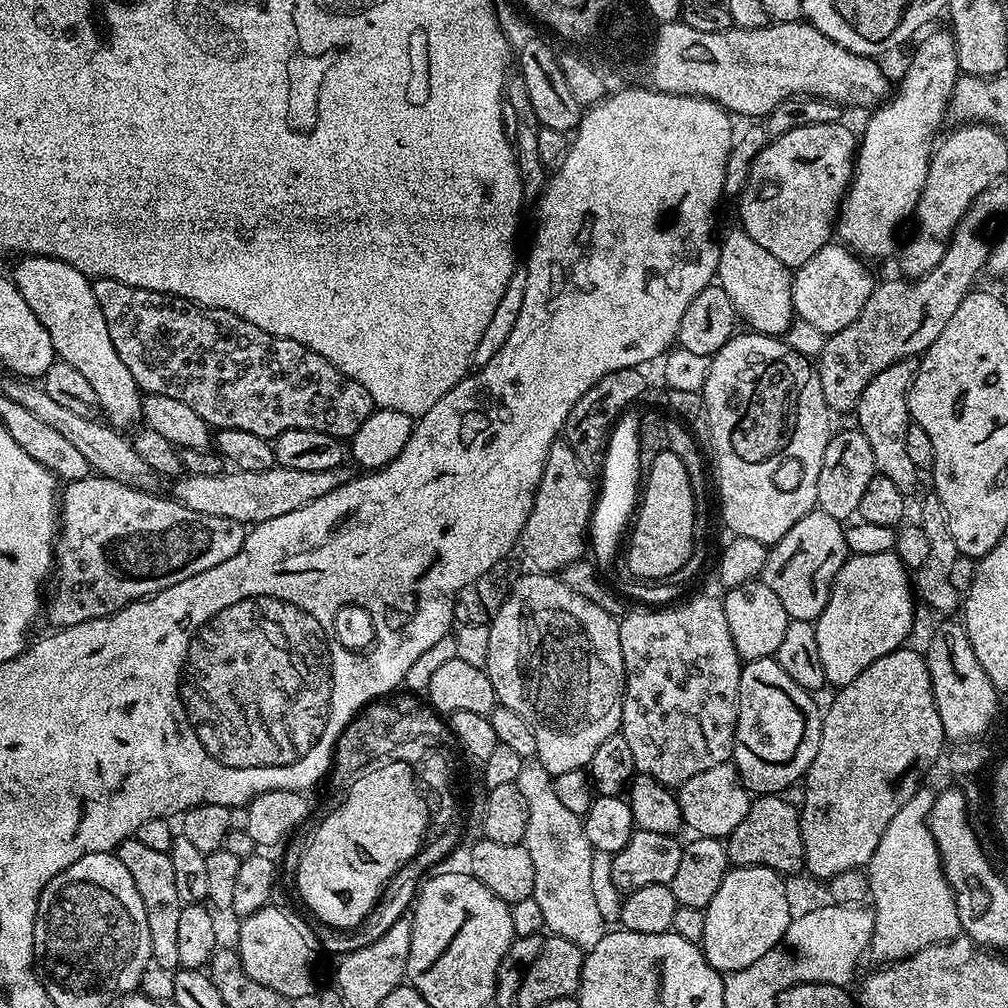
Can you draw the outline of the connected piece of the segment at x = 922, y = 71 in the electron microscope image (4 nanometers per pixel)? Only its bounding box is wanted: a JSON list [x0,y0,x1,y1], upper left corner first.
[834,31,961,262]

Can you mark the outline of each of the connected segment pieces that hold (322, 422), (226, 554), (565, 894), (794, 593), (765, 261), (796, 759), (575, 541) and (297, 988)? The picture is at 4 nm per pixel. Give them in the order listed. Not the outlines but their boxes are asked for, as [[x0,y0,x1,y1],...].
[[92,279,374,440],[46,474,246,628],[516,760,608,952],[762,510,850,622],[716,230,794,337],[731,656,822,794],[518,438,594,574],[234,906,317,1002]]

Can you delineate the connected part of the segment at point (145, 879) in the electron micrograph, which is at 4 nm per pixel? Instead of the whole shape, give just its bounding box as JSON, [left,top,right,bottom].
[115,838,181,968]

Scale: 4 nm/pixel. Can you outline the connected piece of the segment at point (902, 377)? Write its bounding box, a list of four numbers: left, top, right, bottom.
[854,358,920,494]

